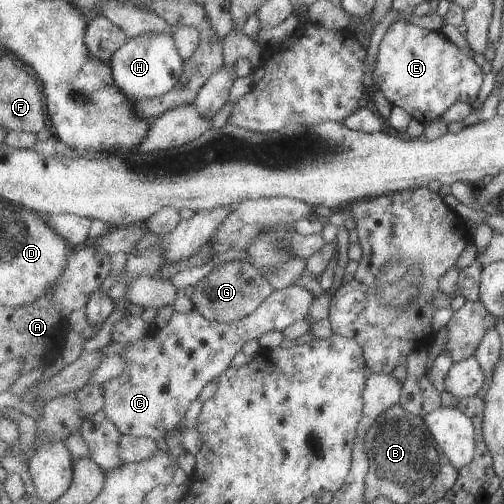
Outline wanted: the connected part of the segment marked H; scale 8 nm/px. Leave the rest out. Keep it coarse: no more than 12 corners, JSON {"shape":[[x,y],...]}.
{"shape":[[173,33],[141,34],[111,58],[134,103],[171,92],[184,72]]}

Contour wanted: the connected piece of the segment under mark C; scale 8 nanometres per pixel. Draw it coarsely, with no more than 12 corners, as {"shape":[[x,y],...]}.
{"shape":[[301,286],[221,323],[192,307],[123,347],[103,382],[122,435],[179,429],[250,340],[311,312]]}

